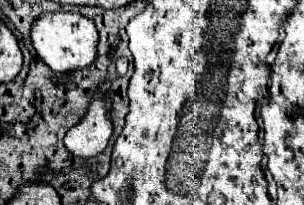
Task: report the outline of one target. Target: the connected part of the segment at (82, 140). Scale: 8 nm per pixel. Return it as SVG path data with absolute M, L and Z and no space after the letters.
M96 94L88 114L82 118L82 122L78 122L76 126L72 126L66 136L64 136L64 146L80 158L92 158L96 154L100 154L110 136L112 136L112 122L108 120L106 114L106 100L104 96Z

